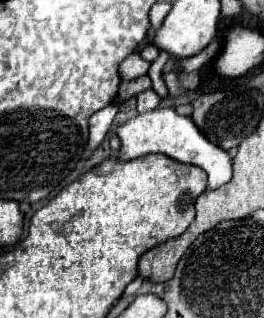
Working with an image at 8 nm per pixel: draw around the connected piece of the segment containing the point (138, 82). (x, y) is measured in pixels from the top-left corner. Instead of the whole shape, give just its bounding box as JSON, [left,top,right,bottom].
[118,76,152,100]

